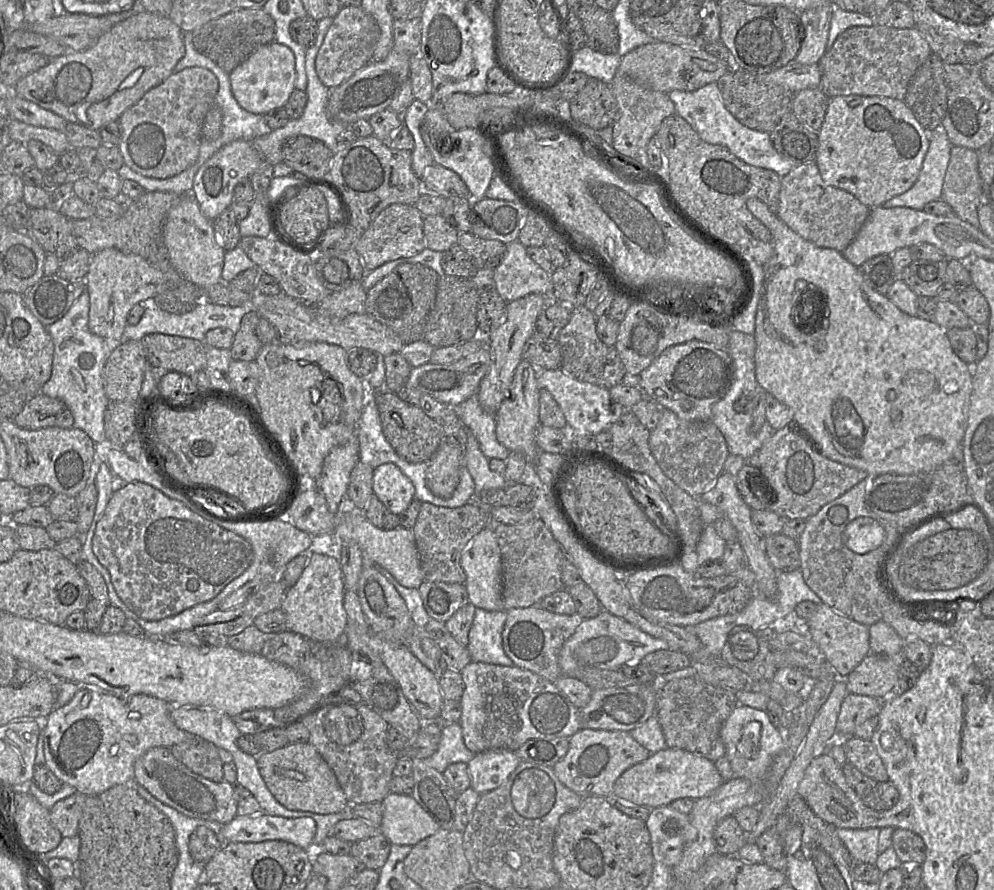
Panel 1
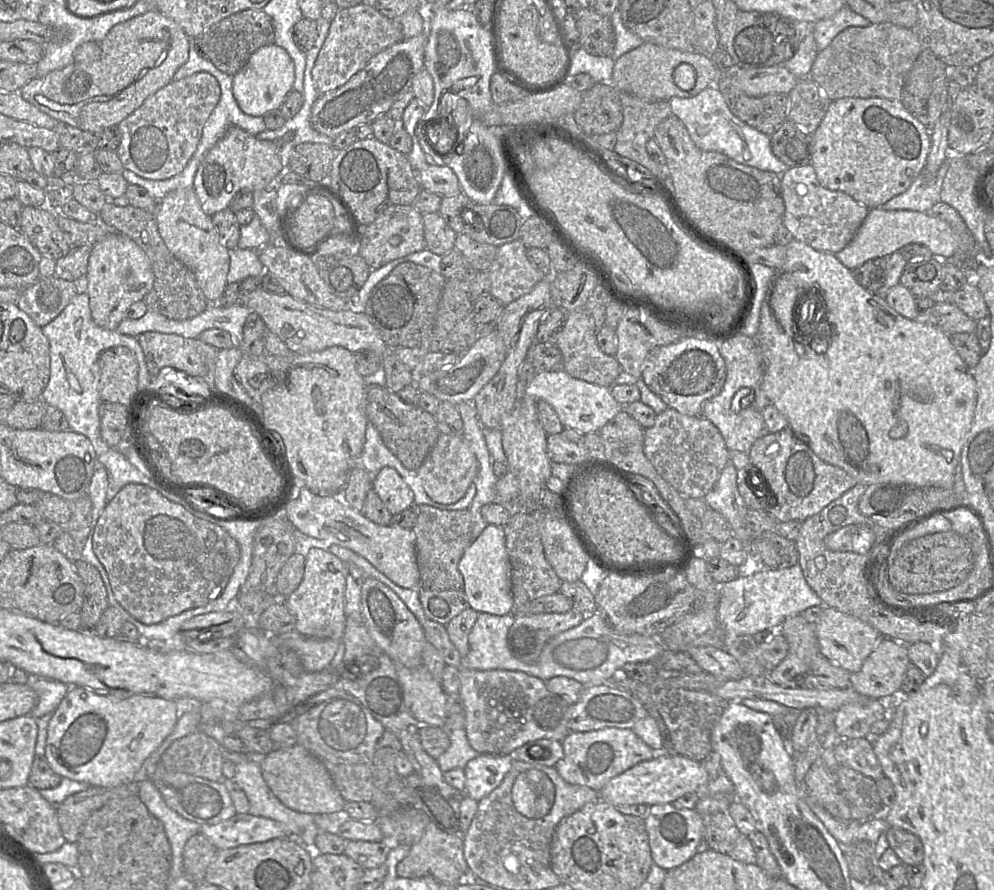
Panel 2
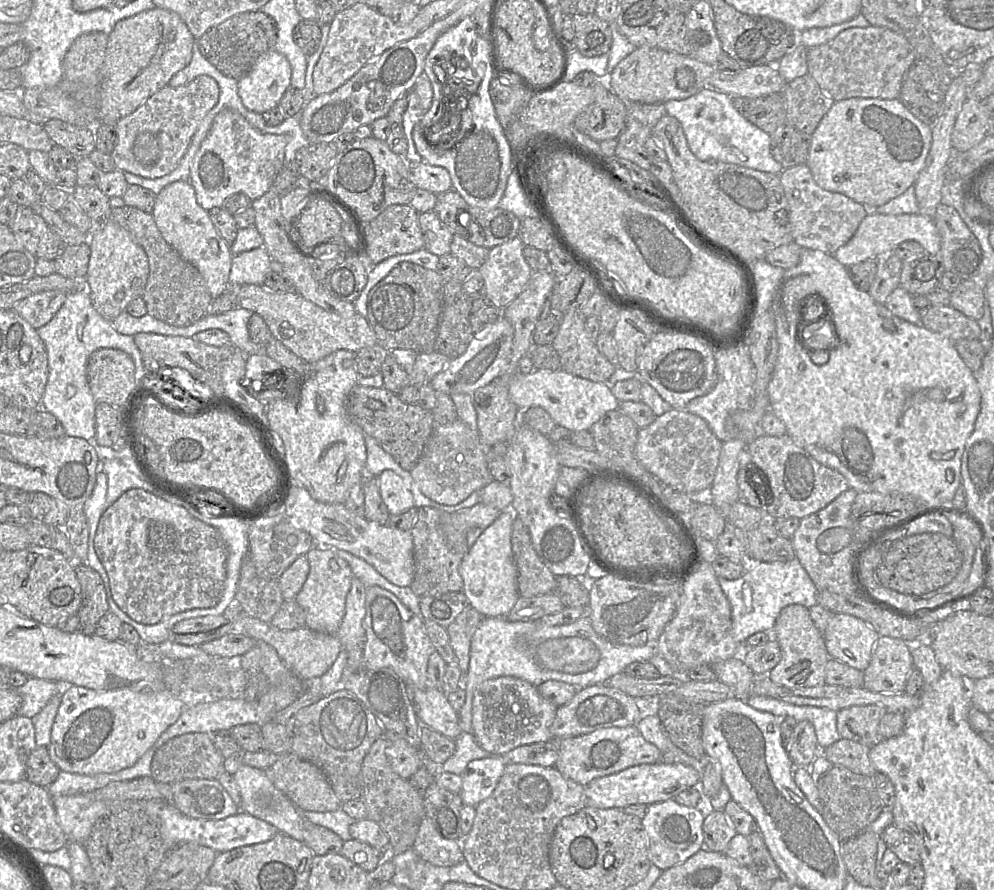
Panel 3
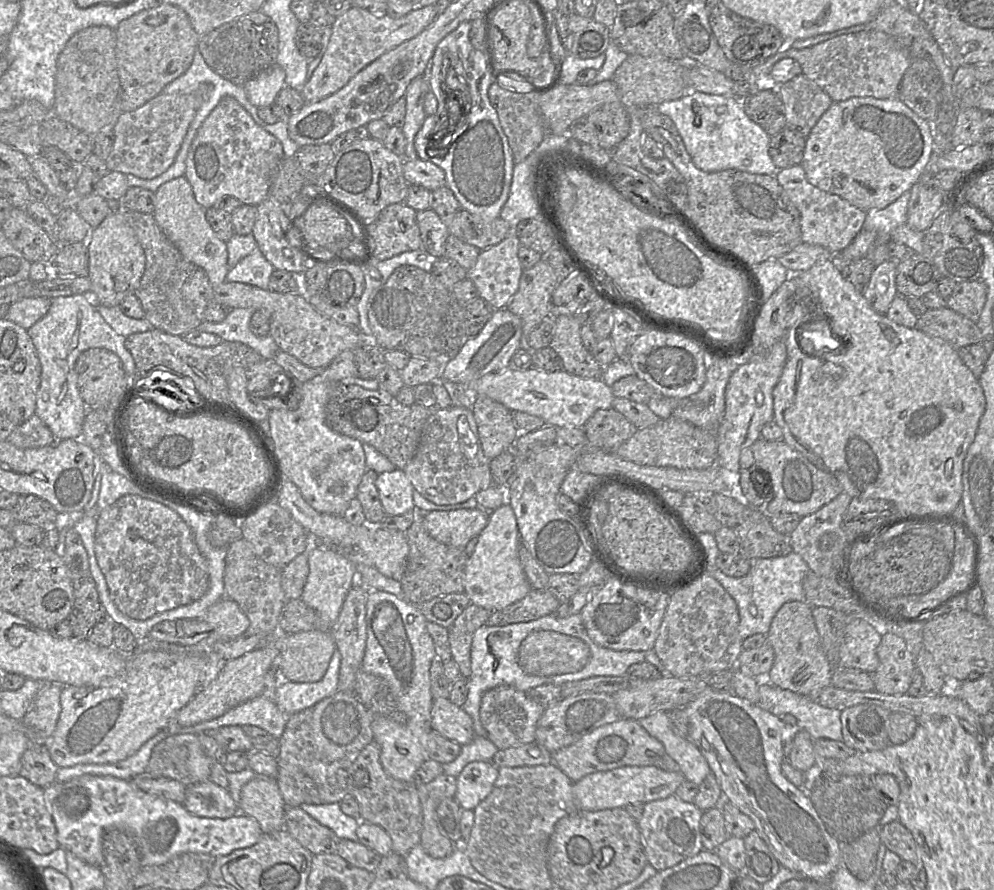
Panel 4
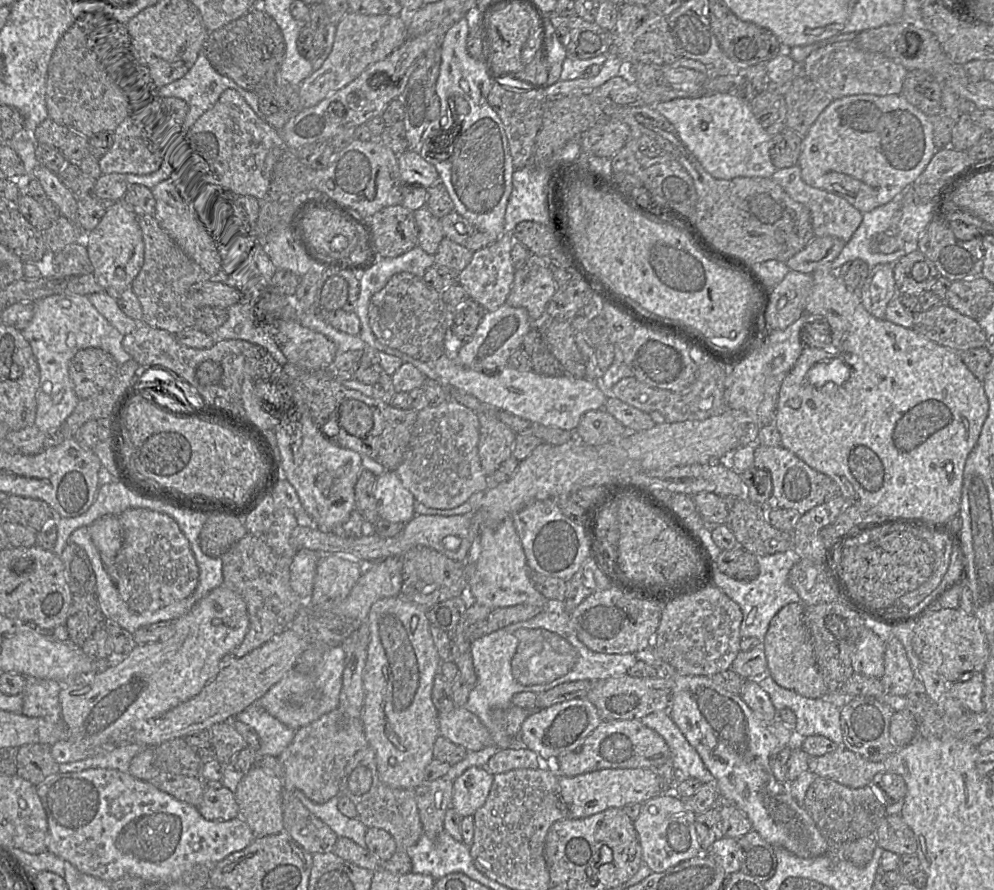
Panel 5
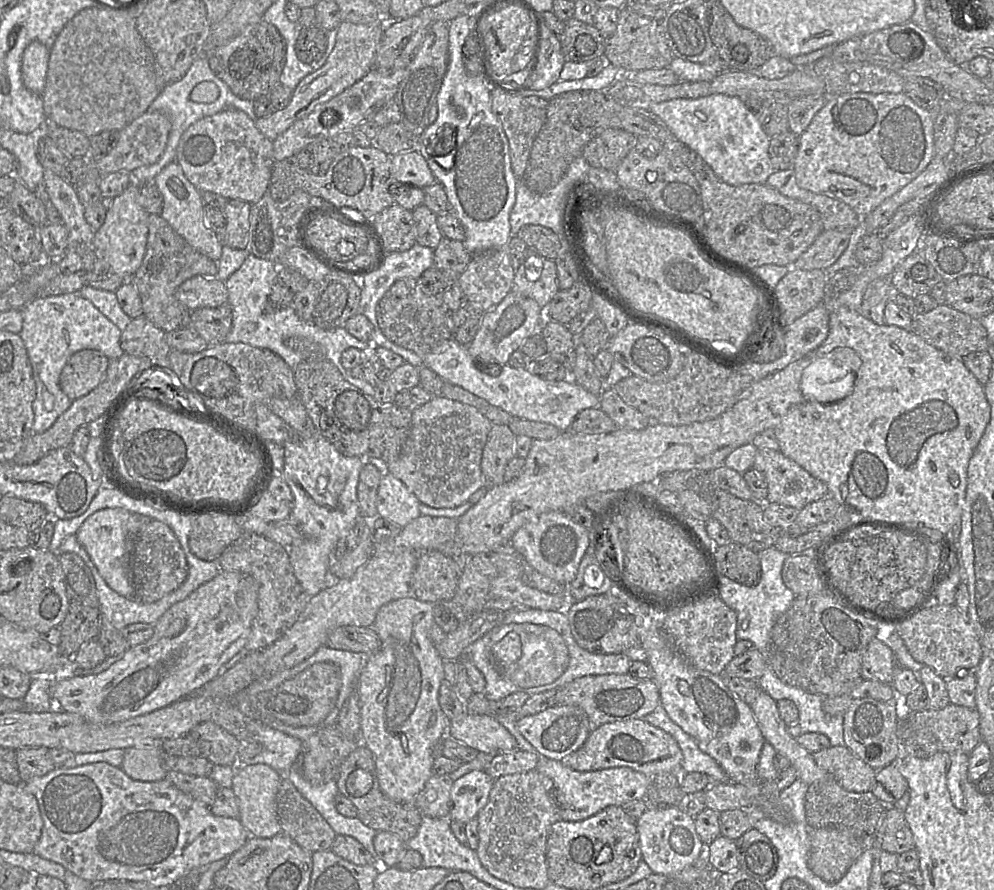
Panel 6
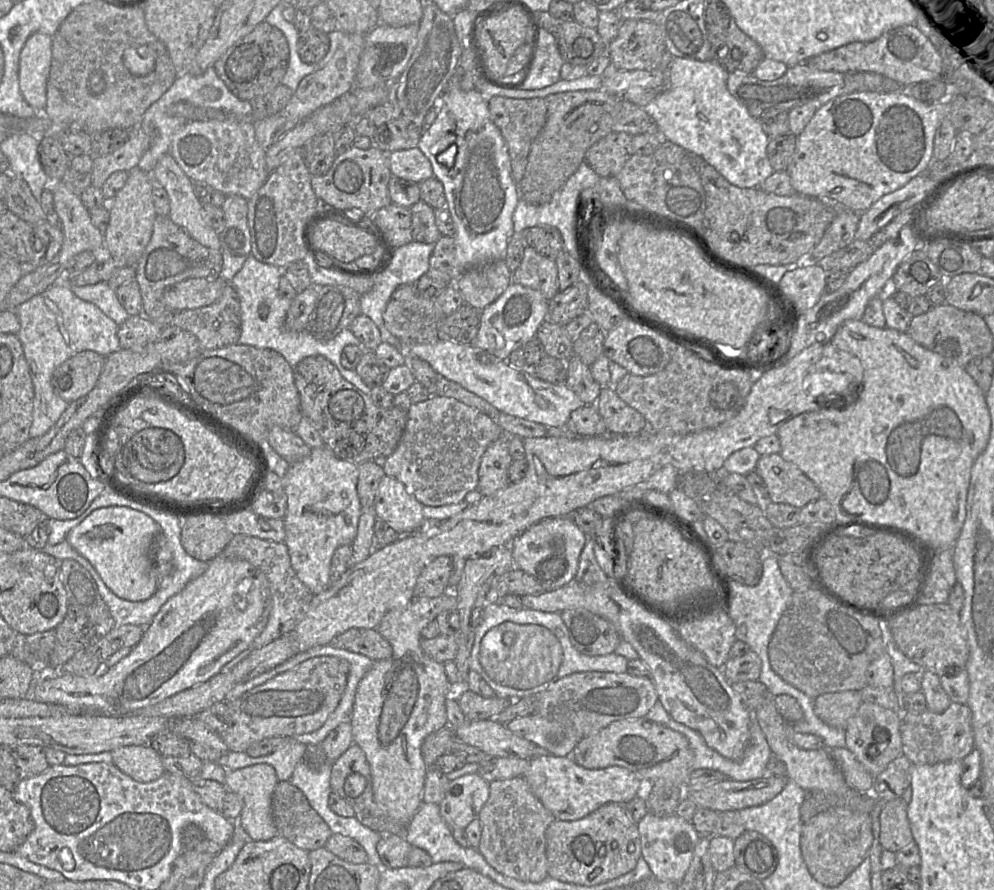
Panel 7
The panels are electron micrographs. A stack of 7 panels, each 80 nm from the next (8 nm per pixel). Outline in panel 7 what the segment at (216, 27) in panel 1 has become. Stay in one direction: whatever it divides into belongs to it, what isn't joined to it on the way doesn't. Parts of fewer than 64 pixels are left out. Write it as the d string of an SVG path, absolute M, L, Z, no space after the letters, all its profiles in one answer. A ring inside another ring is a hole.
M263 21L233 44L213 67L218 77L237 98L252 101L258 96L269 96L279 84L282 84L289 57L289 44L284 33Z

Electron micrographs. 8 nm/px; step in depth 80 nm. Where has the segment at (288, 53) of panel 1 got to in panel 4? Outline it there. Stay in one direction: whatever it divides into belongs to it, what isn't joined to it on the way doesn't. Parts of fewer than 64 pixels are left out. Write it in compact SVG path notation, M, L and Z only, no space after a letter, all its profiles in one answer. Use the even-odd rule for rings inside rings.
M273 64L243 87L249 101L255 107L261 108L274 103L285 85L284 70L279 65Z

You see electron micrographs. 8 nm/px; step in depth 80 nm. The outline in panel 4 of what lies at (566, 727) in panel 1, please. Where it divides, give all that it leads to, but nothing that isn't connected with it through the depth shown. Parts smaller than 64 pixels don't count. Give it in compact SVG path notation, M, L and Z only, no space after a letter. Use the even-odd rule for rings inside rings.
M498 686L484 693L480 705L480 720L487 738L499 750L536 742L536 725L545 707L530 700L526 693L511 686Z

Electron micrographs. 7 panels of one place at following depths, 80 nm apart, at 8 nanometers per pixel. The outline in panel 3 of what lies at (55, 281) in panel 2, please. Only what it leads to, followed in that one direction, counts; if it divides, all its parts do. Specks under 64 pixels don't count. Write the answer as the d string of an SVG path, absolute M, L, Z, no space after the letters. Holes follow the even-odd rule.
M58 290L36 293L20 300L12 309L33 328L38 329L54 317L68 294Z

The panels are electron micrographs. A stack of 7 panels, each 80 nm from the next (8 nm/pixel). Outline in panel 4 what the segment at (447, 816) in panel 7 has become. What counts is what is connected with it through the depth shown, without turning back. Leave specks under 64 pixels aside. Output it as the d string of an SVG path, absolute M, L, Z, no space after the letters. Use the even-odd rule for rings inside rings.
M492 762L467 764L457 777L455 799L463 810L474 810L491 793L499 775Z

